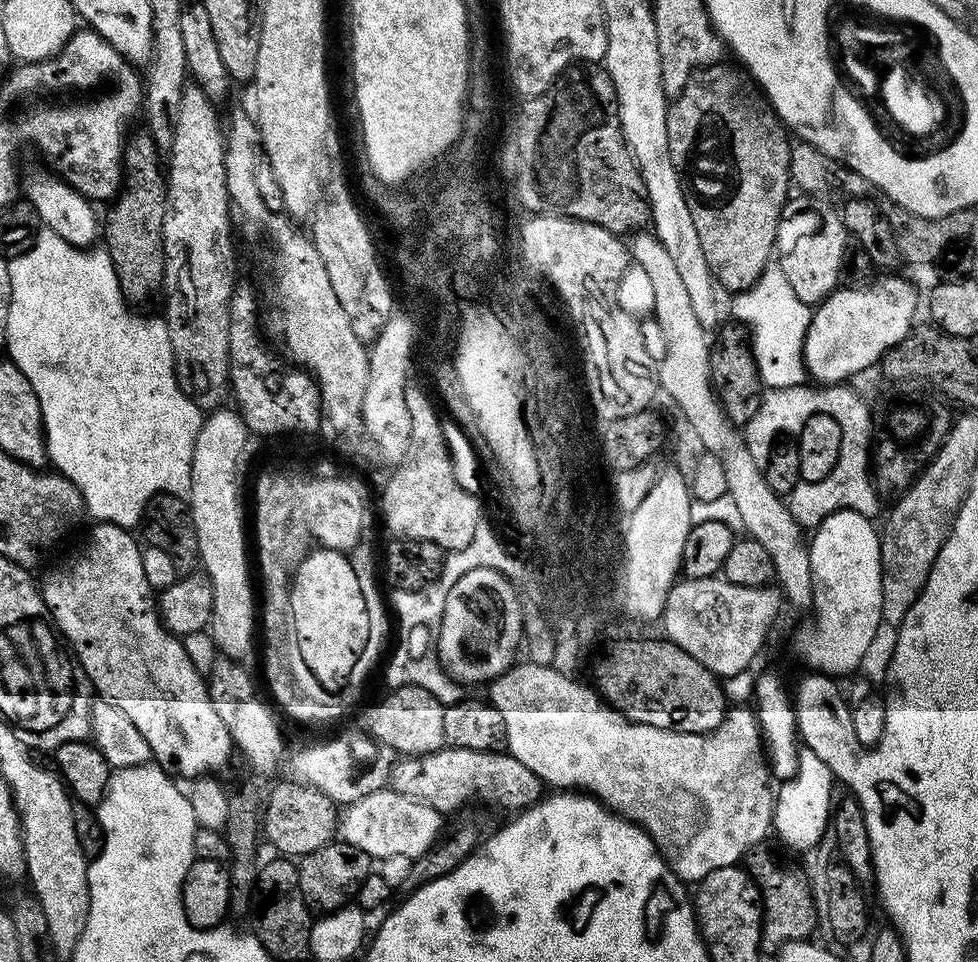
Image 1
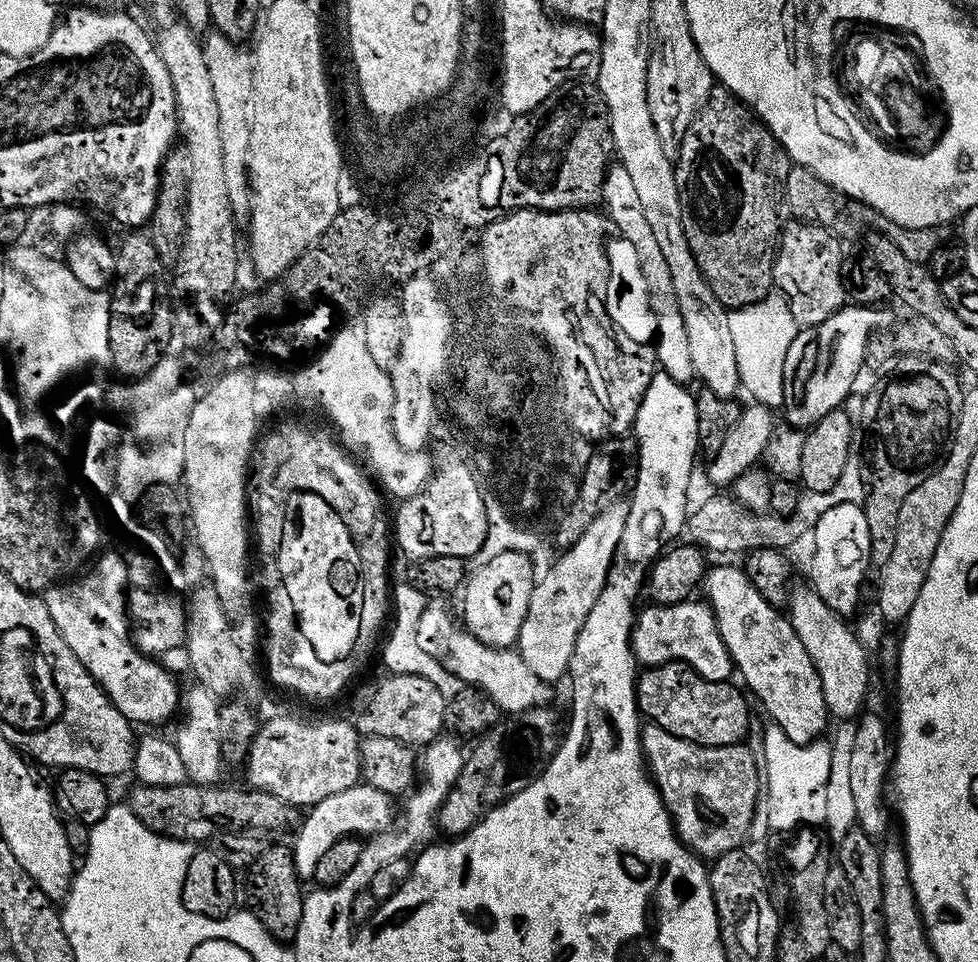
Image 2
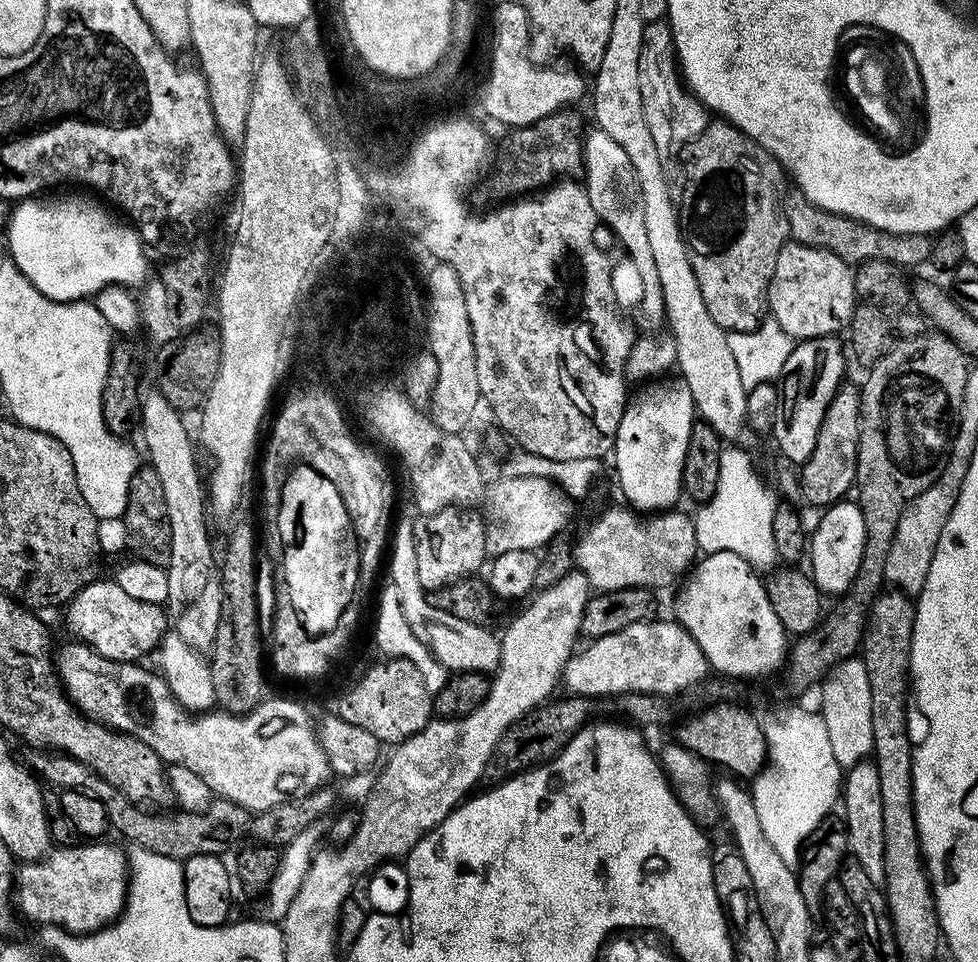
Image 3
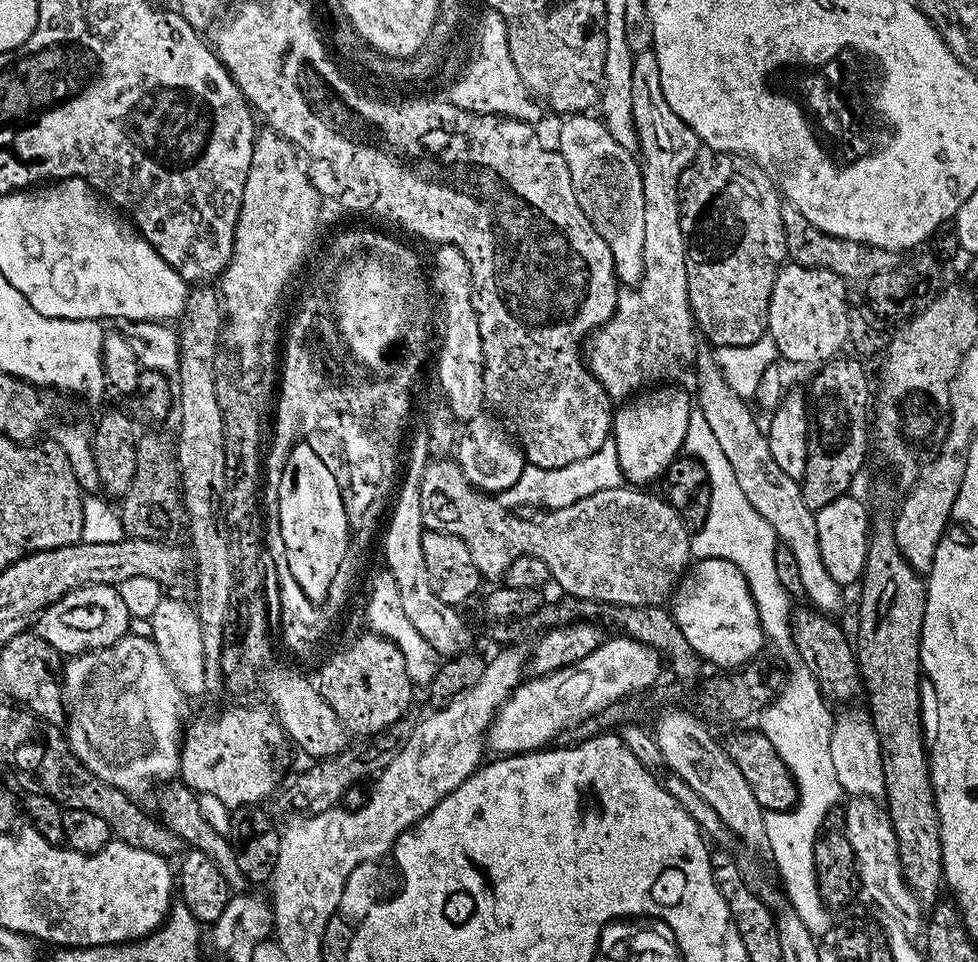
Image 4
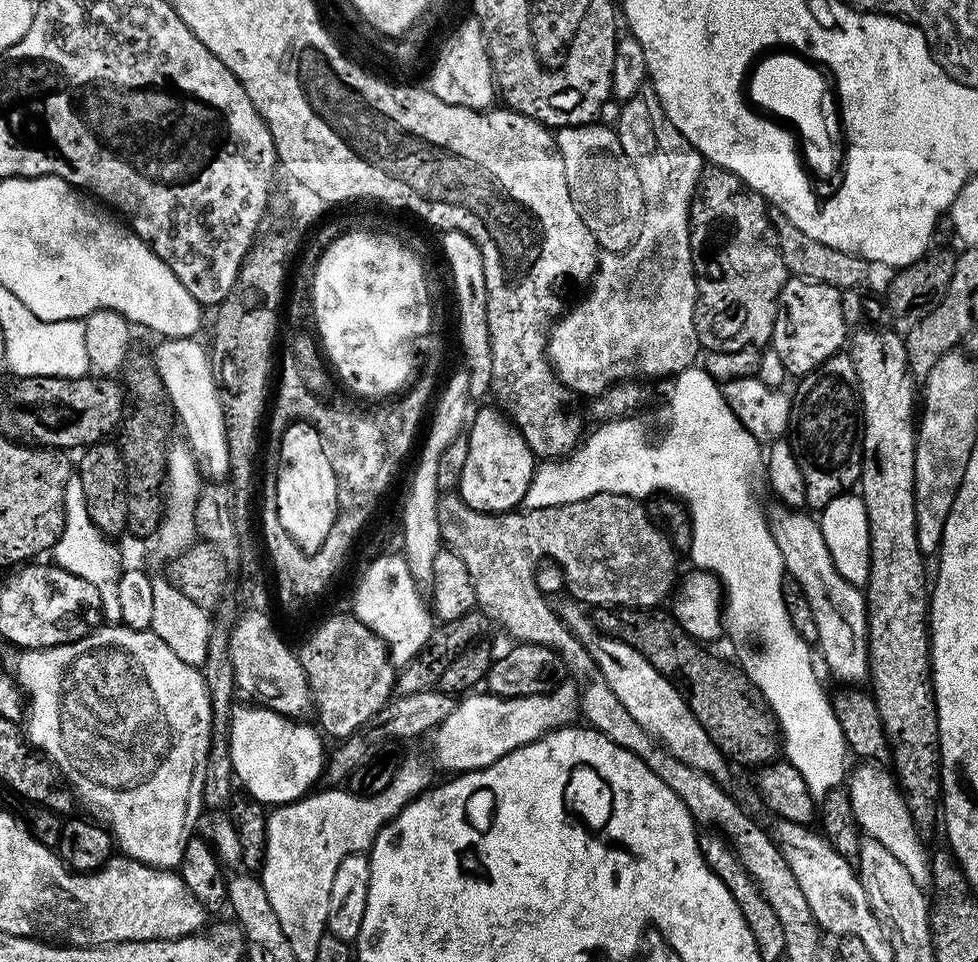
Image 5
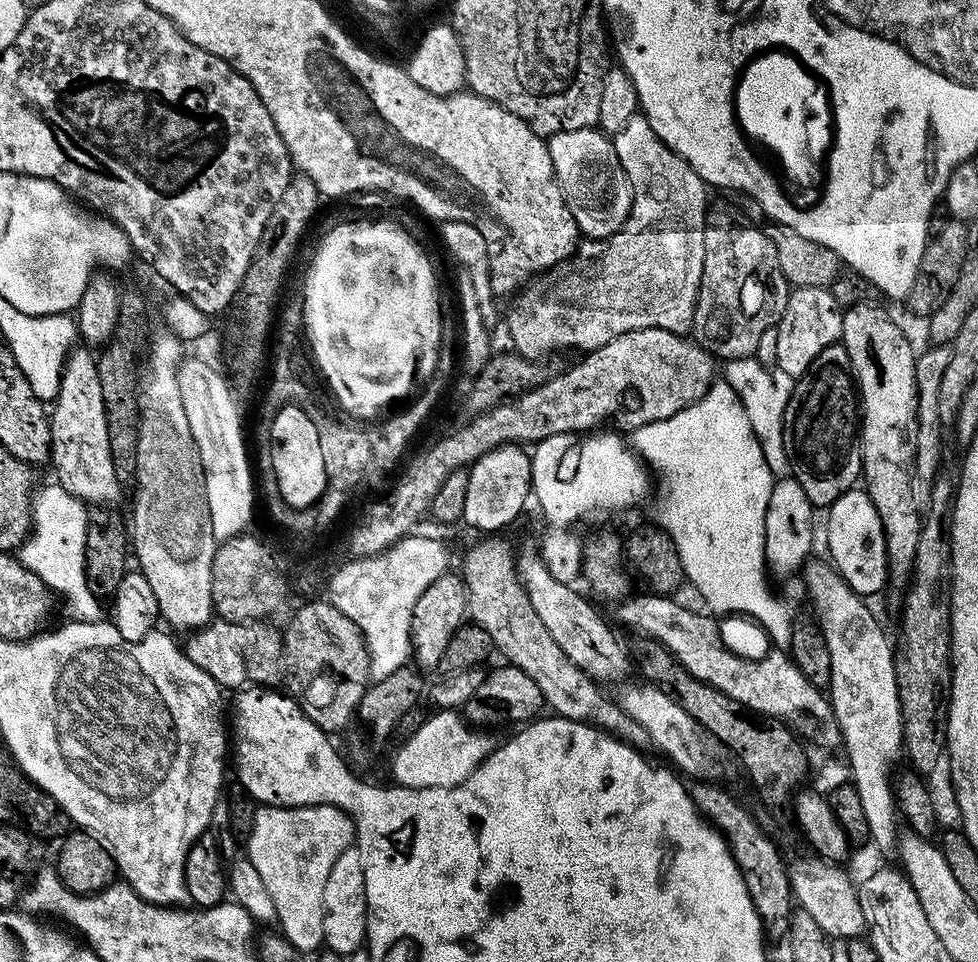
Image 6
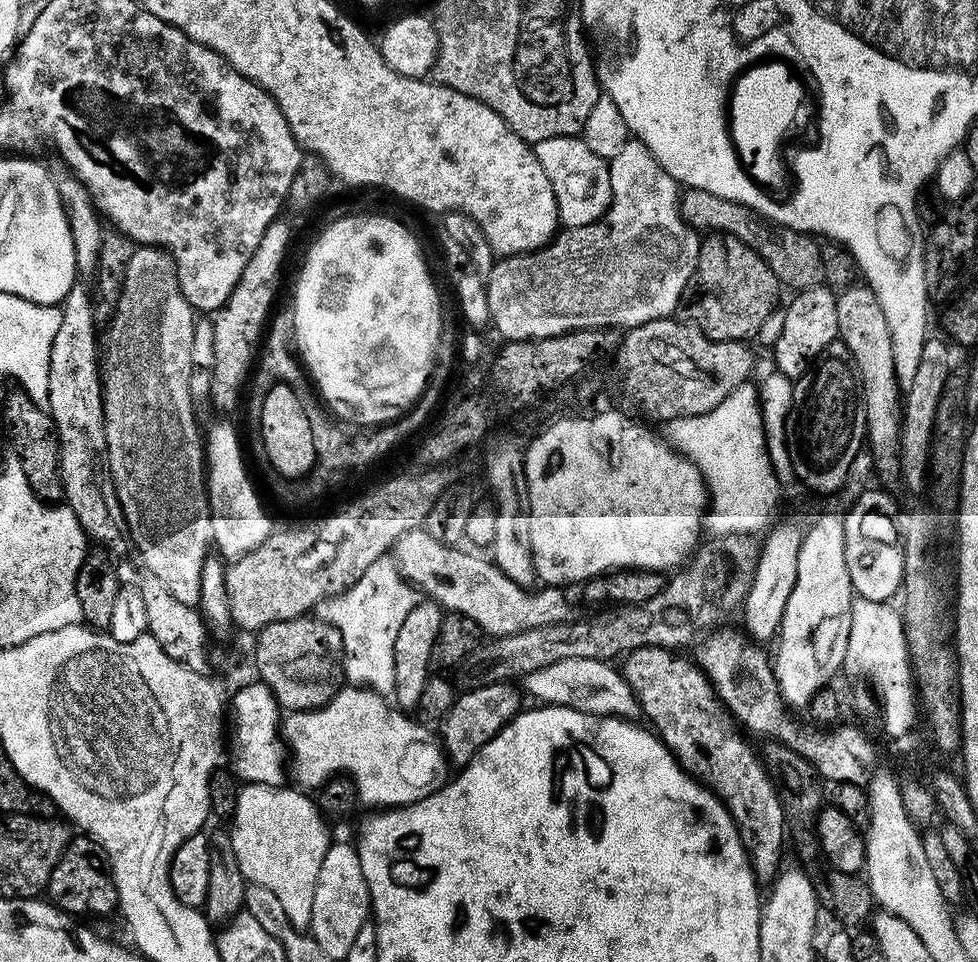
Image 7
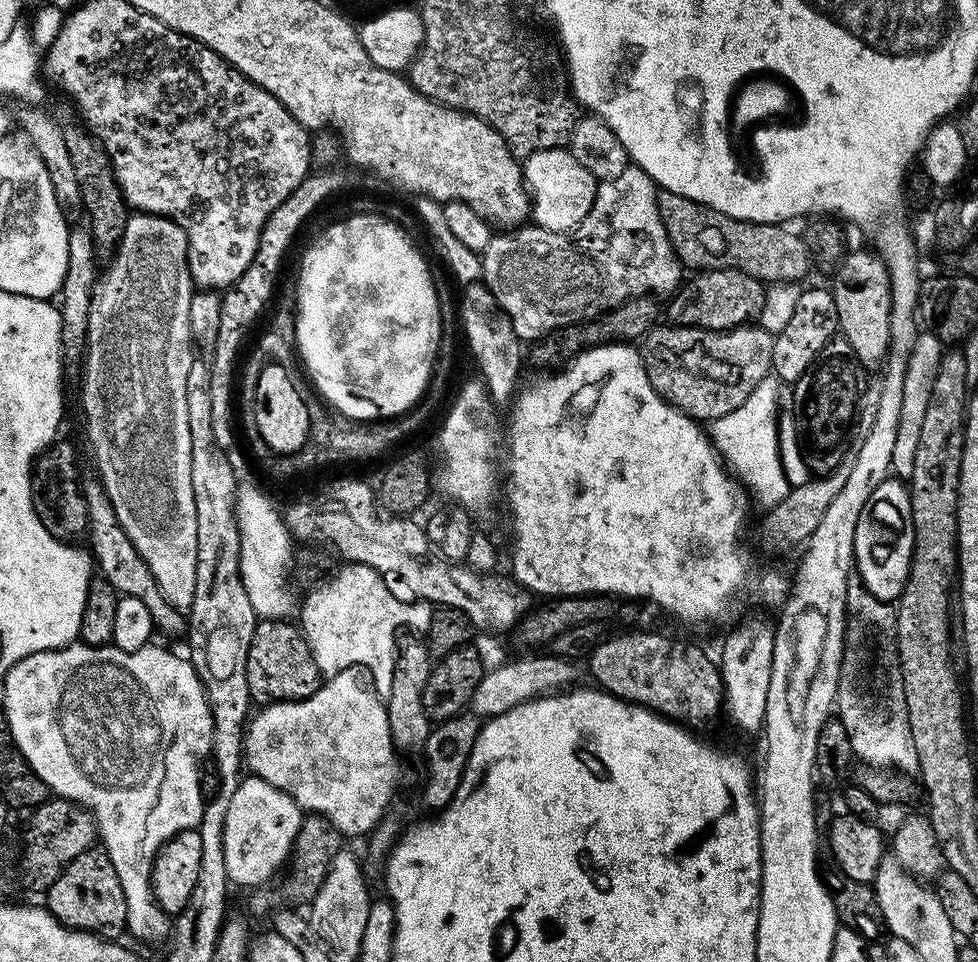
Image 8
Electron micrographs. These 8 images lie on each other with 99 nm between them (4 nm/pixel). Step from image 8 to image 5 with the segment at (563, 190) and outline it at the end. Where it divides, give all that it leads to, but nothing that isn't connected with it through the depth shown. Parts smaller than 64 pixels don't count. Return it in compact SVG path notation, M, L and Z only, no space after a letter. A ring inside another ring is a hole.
M600 122L561 128L555 138L566 166L566 186L570 186L574 210L582 214L582 222L586 222L604 252L625 252L638 238L644 224L644 199L638 170L634 170L630 158L626 158L620 139L611 127L603 128Z

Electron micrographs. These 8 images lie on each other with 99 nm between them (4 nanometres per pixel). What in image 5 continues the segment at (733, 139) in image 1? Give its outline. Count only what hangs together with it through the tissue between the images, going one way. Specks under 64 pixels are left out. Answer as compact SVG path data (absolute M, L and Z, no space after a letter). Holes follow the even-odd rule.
M715 166L709 167L704 175L701 176L696 193L692 195L692 209L690 210L688 225L690 226L692 265L696 271L696 333L700 339L701 349L708 352L736 352L748 349L763 349L772 338L780 292L784 288L784 283L790 279L789 270L785 266L784 259L780 253L780 239L776 237L776 226L773 217L770 215L770 208L764 196L758 194L753 188L742 186L740 180L733 172L728 172L724 168Z

